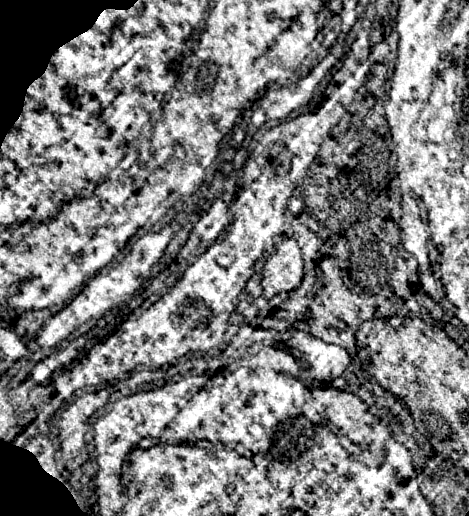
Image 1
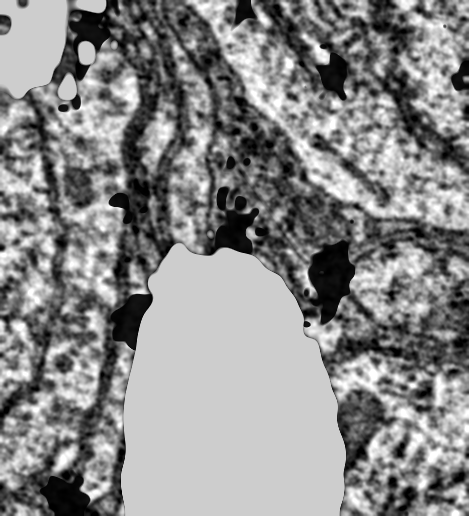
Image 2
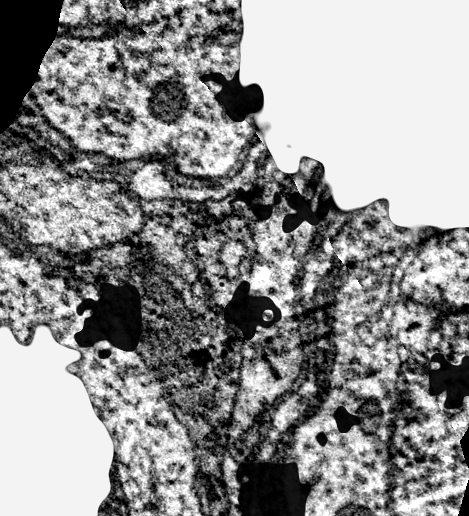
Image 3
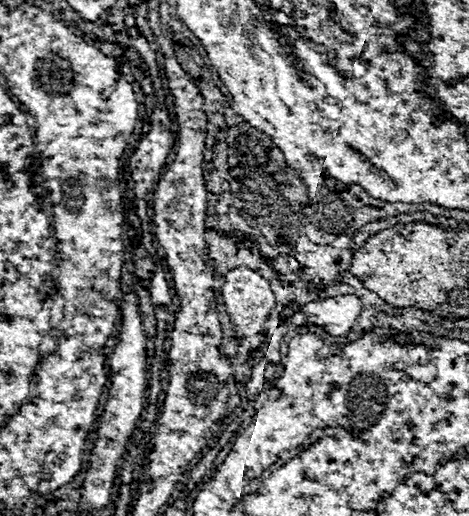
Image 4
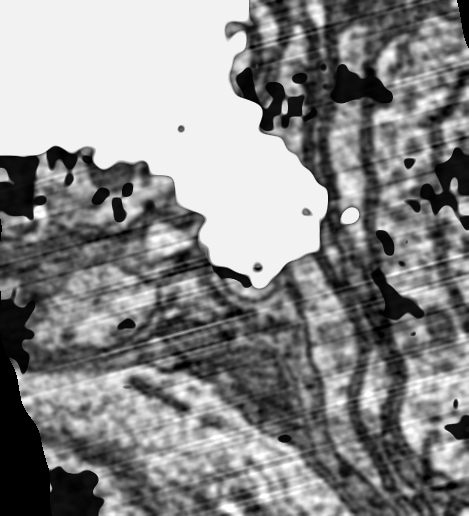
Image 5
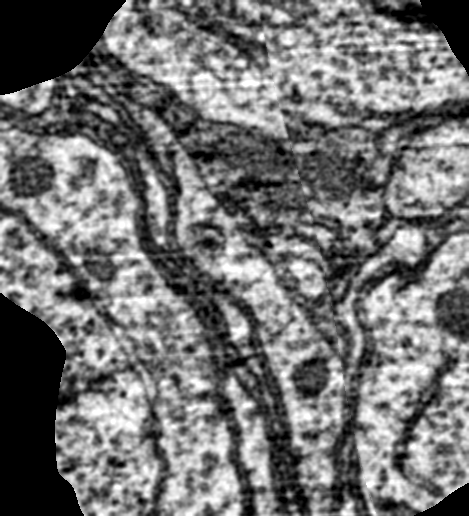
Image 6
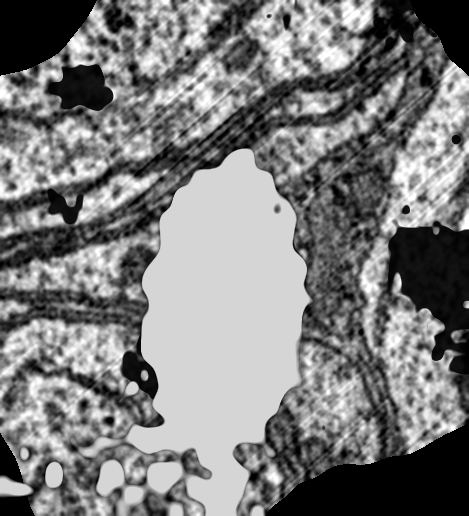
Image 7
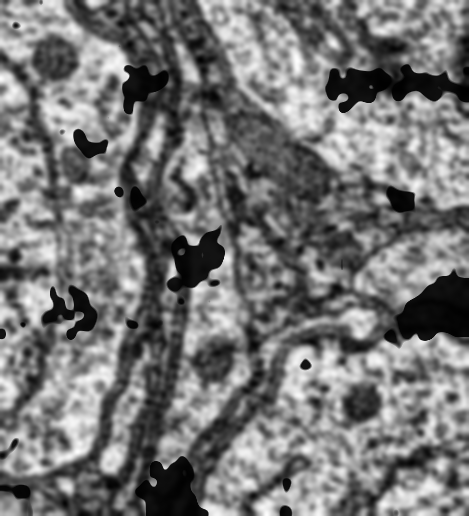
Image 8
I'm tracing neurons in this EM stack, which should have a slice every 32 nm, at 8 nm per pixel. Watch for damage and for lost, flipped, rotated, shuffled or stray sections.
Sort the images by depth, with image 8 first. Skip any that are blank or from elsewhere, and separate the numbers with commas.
8, 3, 6, 1, 7, 4, 5, 2

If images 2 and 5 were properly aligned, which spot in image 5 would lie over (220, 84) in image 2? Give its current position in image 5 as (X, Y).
(324, 456)

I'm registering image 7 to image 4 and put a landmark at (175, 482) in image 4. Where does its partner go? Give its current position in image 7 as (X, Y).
(43, 290)

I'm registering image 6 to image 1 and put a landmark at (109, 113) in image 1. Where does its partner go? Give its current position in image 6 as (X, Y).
(93, 371)

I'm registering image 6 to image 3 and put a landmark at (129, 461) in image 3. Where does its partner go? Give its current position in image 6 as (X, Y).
(233, 59)

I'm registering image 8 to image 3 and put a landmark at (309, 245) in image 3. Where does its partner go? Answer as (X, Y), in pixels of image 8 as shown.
(184, 311)

